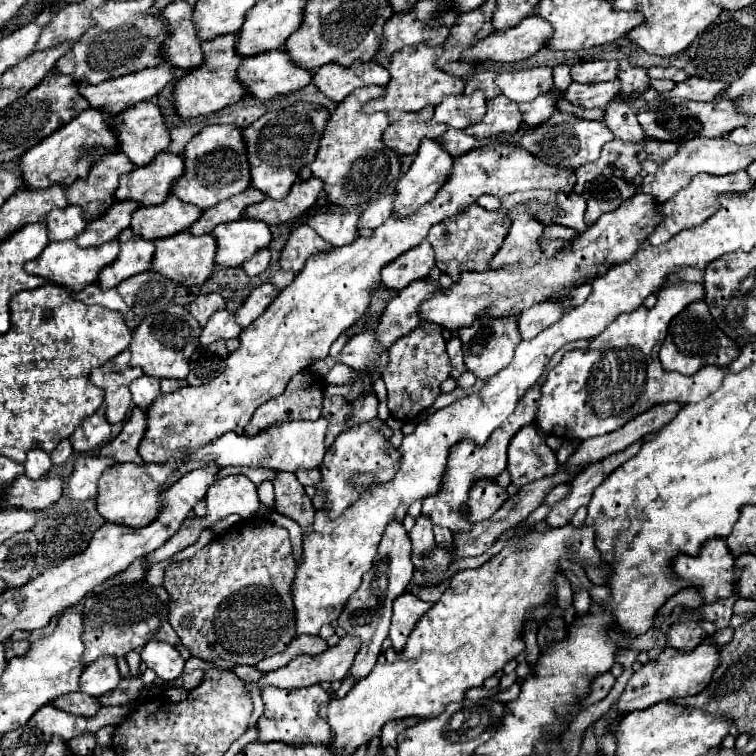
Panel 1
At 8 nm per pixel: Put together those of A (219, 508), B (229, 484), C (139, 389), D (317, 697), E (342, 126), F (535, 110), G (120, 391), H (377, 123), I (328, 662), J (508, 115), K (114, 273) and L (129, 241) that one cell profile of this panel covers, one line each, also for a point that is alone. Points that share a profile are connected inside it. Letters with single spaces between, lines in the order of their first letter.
A B
C
D
E H
F
G
I
J
K L

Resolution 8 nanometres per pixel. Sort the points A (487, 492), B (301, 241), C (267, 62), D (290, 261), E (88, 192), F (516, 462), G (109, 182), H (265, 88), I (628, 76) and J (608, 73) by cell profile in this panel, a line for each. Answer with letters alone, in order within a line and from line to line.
A
B D
C H
E G
F
I
J

